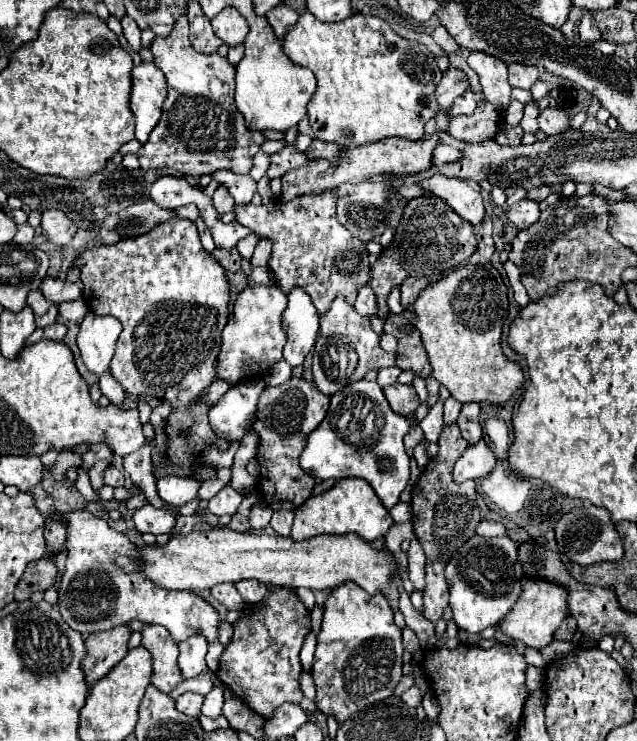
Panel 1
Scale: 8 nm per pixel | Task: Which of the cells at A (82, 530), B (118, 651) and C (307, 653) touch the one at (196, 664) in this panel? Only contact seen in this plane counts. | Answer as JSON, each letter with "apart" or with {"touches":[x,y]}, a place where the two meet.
{"A":{"touches":[207,645]},"B":"apart","C":"apart"}

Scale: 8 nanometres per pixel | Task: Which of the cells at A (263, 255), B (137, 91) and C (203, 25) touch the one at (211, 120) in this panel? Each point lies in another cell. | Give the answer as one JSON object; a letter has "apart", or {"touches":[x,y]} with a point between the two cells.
{"A":"apart","B":{"touches":[163,100]},"C":{"touches":[190,41]}}

